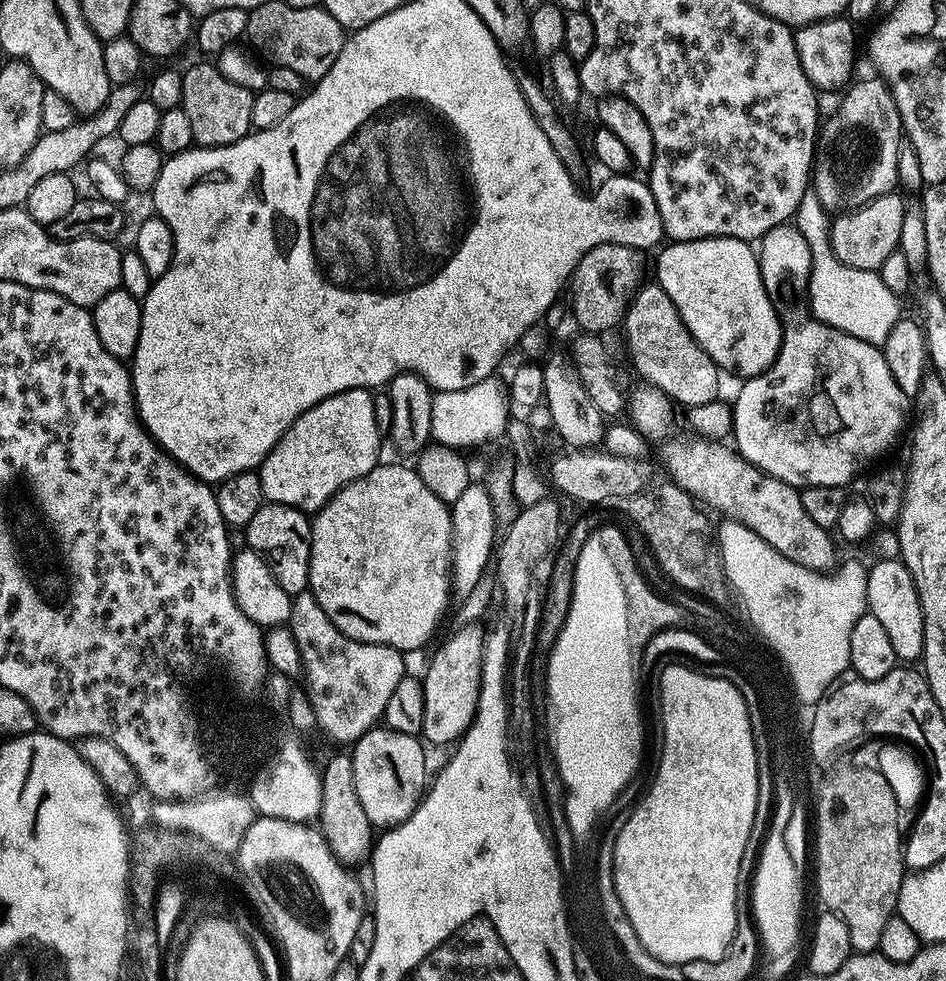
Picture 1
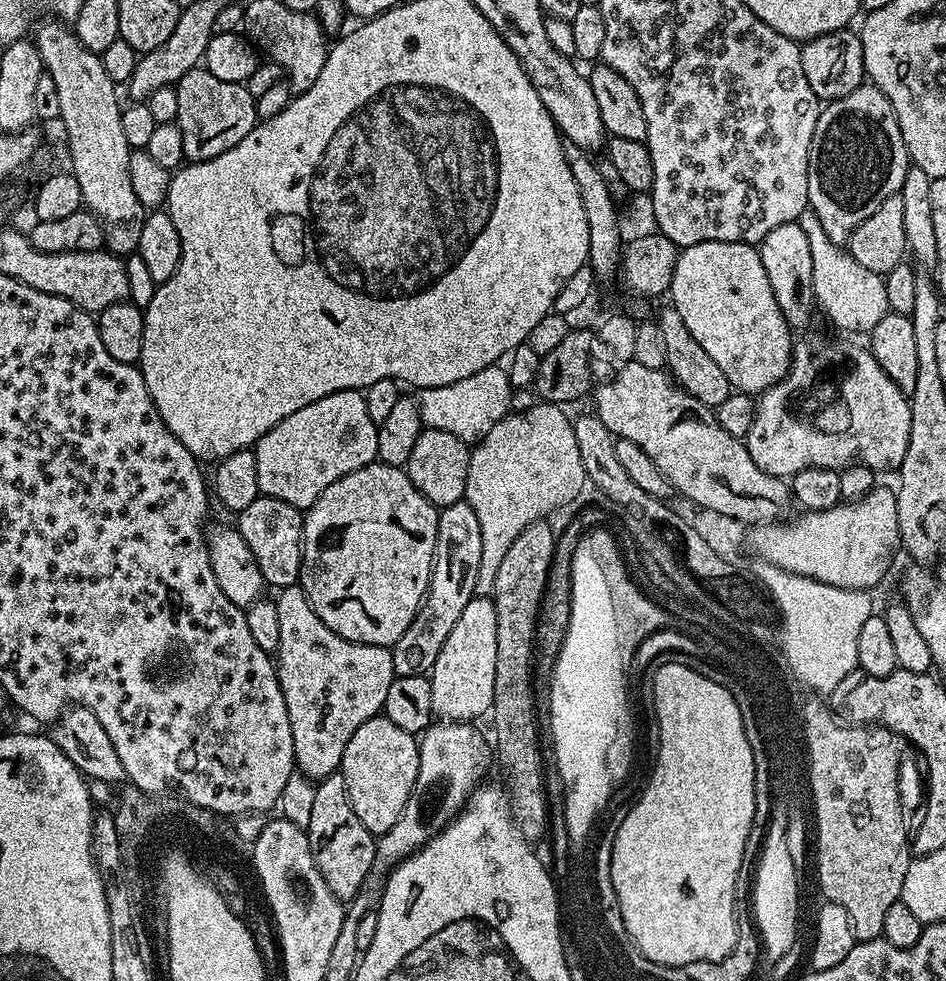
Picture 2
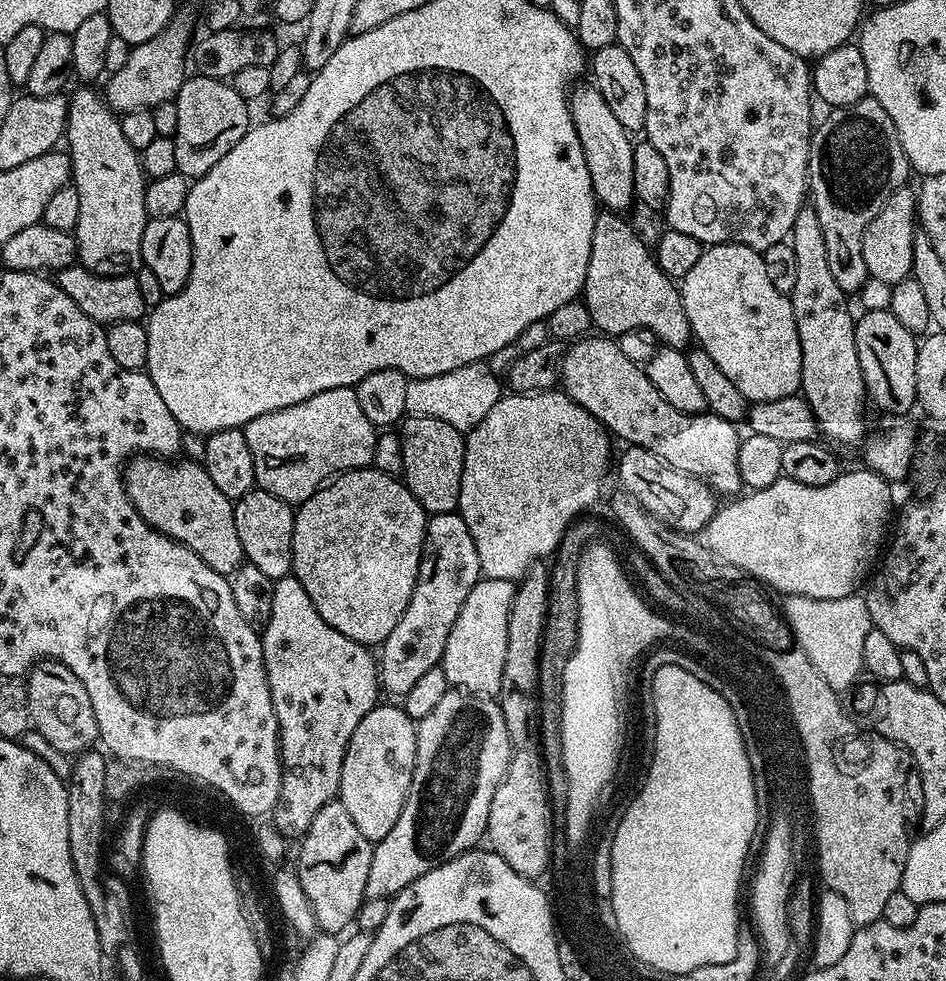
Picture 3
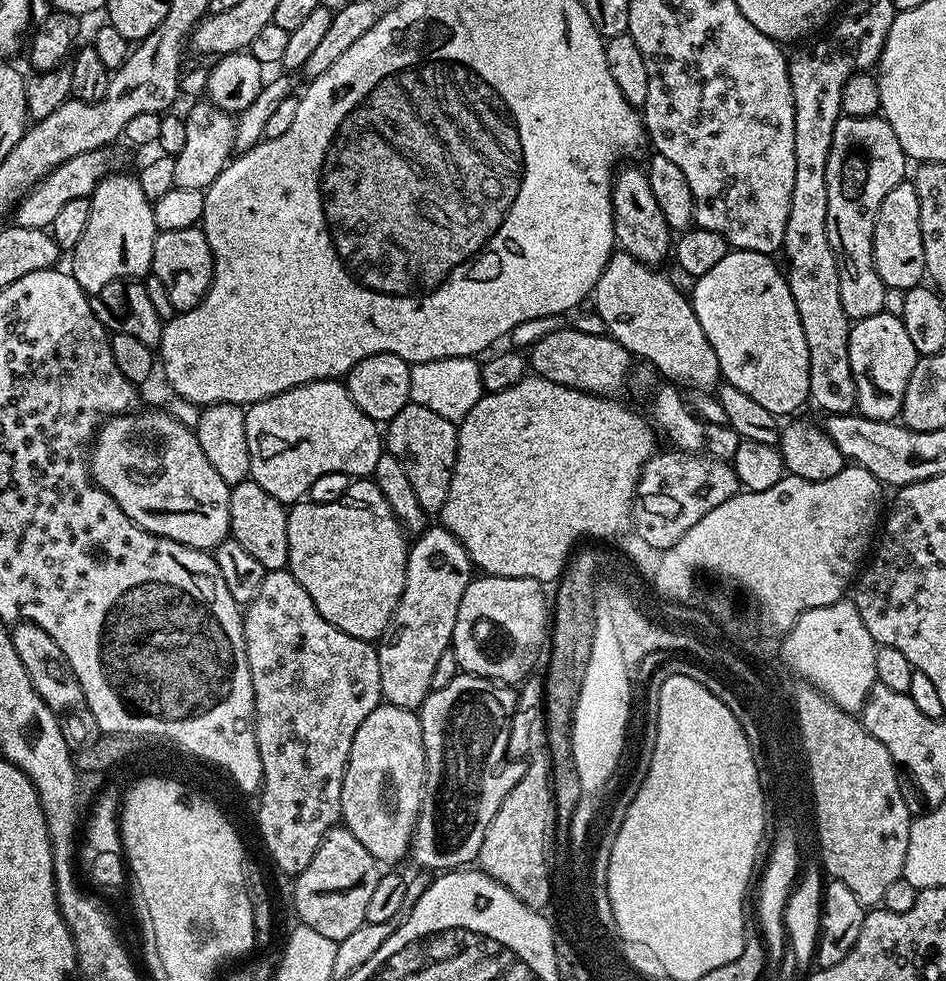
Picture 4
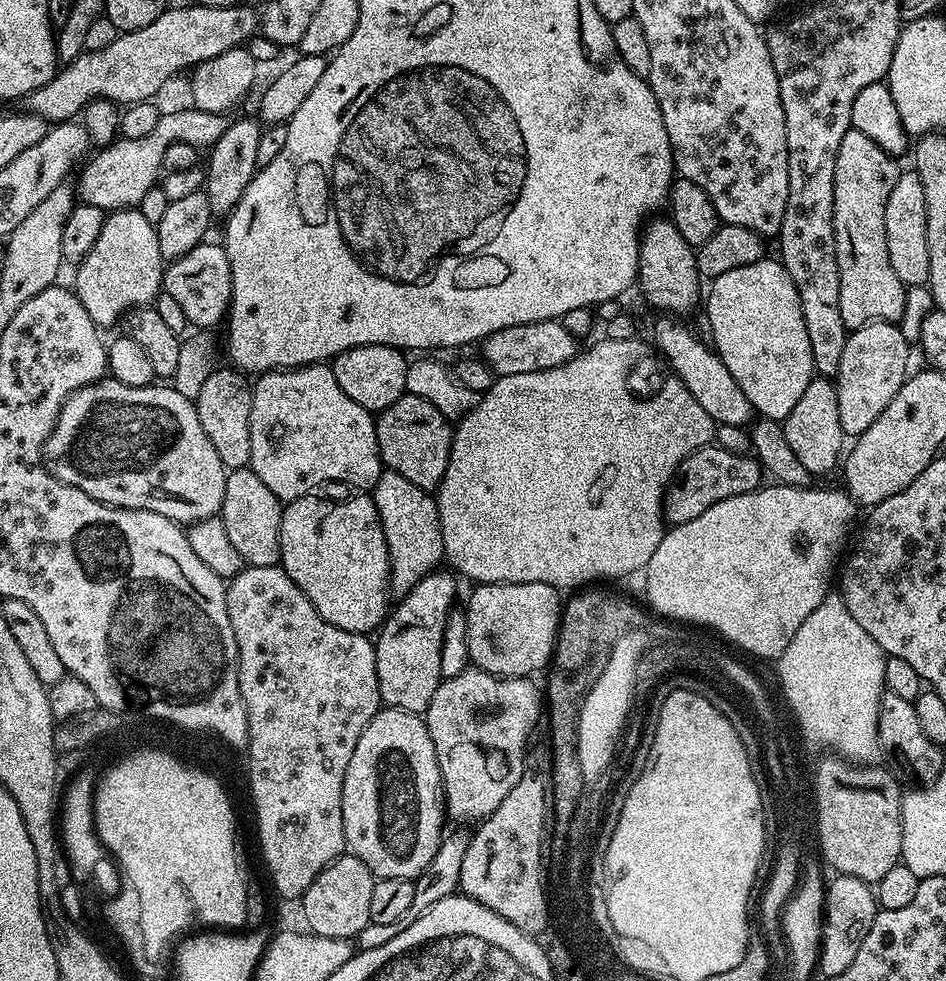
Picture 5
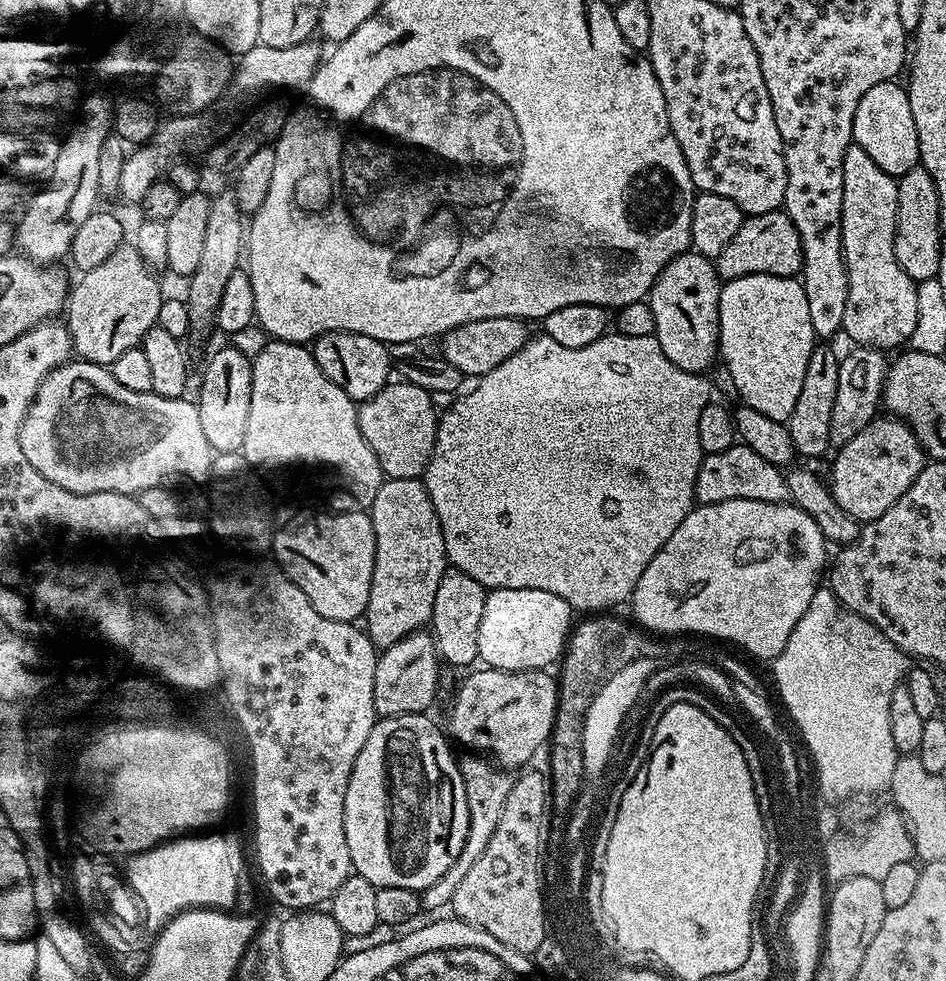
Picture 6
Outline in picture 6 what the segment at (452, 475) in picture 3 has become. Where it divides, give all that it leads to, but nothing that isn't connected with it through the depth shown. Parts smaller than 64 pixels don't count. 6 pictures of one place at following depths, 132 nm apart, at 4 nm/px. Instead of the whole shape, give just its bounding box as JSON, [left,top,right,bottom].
[356,382,438,480]

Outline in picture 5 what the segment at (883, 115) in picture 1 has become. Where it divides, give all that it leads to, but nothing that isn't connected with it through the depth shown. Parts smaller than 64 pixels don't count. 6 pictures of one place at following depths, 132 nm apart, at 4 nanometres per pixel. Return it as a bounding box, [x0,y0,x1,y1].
[834,128,908,330]

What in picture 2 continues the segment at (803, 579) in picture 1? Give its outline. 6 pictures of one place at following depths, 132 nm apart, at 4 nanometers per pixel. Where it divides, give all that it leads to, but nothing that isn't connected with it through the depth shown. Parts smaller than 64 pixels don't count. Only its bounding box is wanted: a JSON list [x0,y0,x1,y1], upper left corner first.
[761,567,874,694]

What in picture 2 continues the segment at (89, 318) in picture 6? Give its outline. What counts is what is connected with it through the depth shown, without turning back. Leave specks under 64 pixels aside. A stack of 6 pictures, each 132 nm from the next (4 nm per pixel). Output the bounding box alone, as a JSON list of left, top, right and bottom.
[34,23,146,258]

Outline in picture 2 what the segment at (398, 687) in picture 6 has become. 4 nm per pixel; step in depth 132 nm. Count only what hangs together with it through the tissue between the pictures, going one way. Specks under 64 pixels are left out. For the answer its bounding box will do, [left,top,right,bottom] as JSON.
[390,499,482,676]

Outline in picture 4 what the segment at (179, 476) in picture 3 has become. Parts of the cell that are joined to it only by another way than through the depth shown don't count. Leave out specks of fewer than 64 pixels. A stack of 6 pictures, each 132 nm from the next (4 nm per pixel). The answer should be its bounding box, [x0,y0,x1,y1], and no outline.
[90,410,230,550]

